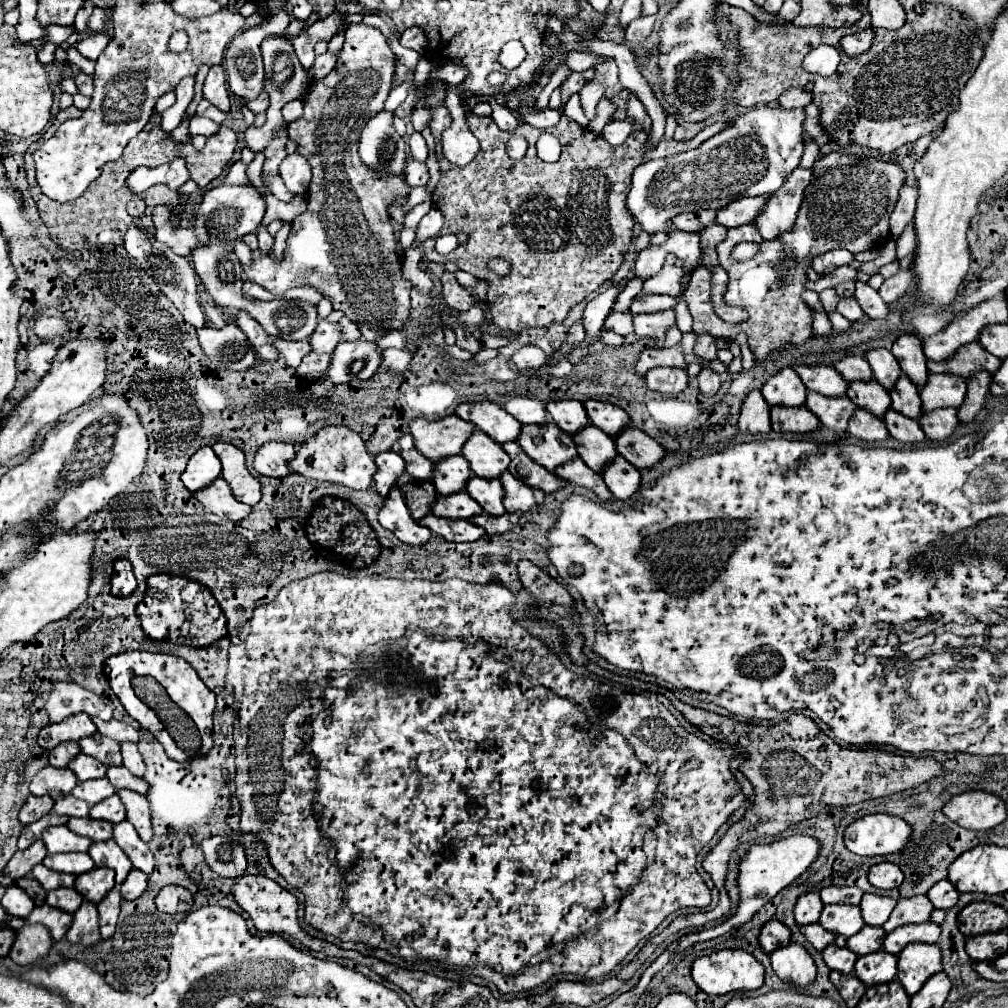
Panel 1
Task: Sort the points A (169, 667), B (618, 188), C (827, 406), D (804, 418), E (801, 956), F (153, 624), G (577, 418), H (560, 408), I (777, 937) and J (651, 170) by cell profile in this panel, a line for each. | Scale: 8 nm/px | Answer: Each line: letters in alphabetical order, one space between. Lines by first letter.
A
B
C
D
E
F
G H
I
J

